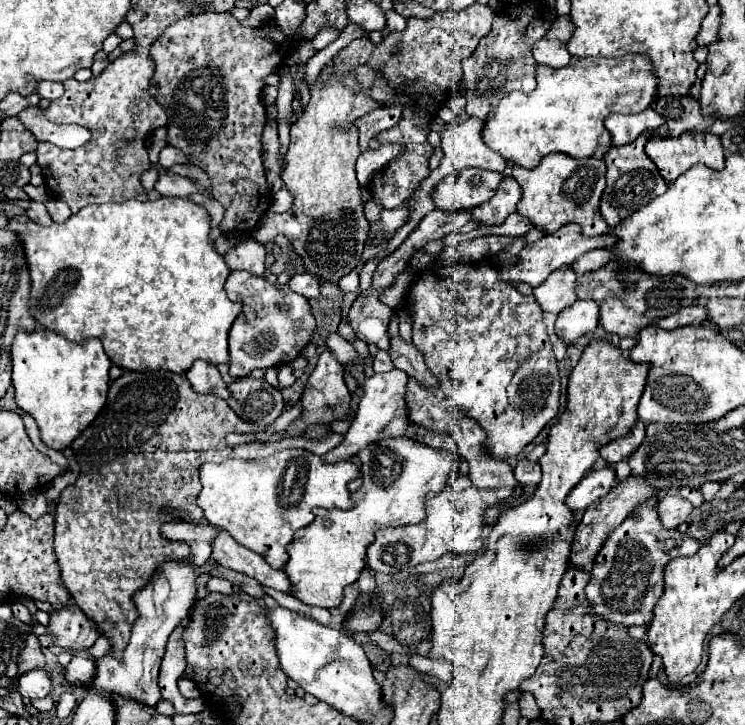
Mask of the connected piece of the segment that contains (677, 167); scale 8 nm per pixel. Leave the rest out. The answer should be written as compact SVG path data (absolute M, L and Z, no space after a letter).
M681 134L677 138L651 138L645 144L645 152L655 162L665 182L675 182L685 170L689 170L695 164L705 164L713 170L723 170L725 166L725 148L721 146L721 138L713 134Z

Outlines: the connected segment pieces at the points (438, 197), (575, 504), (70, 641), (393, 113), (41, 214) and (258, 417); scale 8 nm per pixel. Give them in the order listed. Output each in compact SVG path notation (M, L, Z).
M461 170L443 178L431 196L435 208L445 212L455 214L461 210L473 210L491 200L491 194L497 192L501 180L501 172Z
M603 466L603 468L597 468L597 470L591 470L569 494L567 498L567 504L571 504L571 508L577 512L577 510L583 510L587 508L591 502L603 498L611 488L613 488L613 482L615 482L615 468L613 466Z
M67 604L49 614L51 622L45 634L55 638L55 646L71 650L87 650L99 638L99 630L77 604Z
M401 106L375 108L373 112L361 116L357 122L353 122L353 126L357 128L357 134L359 134L359 148L367 150L369 140L375 134L379 134L379 132L383 132L383 130L387 130L387 128L391 128L391 126L395 126L399 122L401 112L403 112Z
M30 200L30 207L26 211L27 216L34 222L49 226L53 221L43 203Z
M243 376L227 388L231 392L231 398L227 400L231 410L245 422L269 426L281 416L285 408L281 392L265 380Z

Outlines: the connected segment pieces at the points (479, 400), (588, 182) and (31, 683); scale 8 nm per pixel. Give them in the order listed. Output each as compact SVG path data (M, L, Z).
M479 262L477 266L455 266L455 268L447 268L447 266L433 266L431 270L425 270L417 276L417 280L411 284L409 288L409 304L411 304L411 314L413 314L413 344L423 352L425 356L425 364L427 368L433 372L433 376L439 380L439 388L437 390L421 390L421 382L417 380L409 380L407 382L407 392L405 392L405 404L409 410L409 420L431 430L437 434L443 434L447 430L447 420L457 414L463 412L465 416L473 418L487 434L487 438L483 440L483 450L485 454L489 454L495 460L509 460L513 456L517 456L529 442L533 442L537 438L537 434L557 416L559 412L559 370L557 370L557 360L553 354L553 346L547 334L547 326L543 322L543 310L539 310L539 304L535 302L533 296L523 296L517 292L515 286L507 286L503 282L499 282L499 274L495 274L495 270L491 270L491 264Z
M549 154L535 170L519 170L519 166L513 166L511 176L523 192L517 204L517 214L531 220L543 234L553 234L567 224L579 224L585 236L599 236L609 230L599 214L599 198L605 186L603 160L575 162L575 158L563 158L563 154Z
M31 670L19 678L19 694L23 698L45 698L51 690L51 678L45 670Z

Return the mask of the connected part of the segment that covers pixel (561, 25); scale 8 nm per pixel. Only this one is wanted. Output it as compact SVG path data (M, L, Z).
M559 16L555 20L555 26L551 28L551 34L543 36L533 46L533 58L537 64L551 66L551 68L563 68L569 64L571 56L567 54L567 42L571 38L571 20L569 16Z

